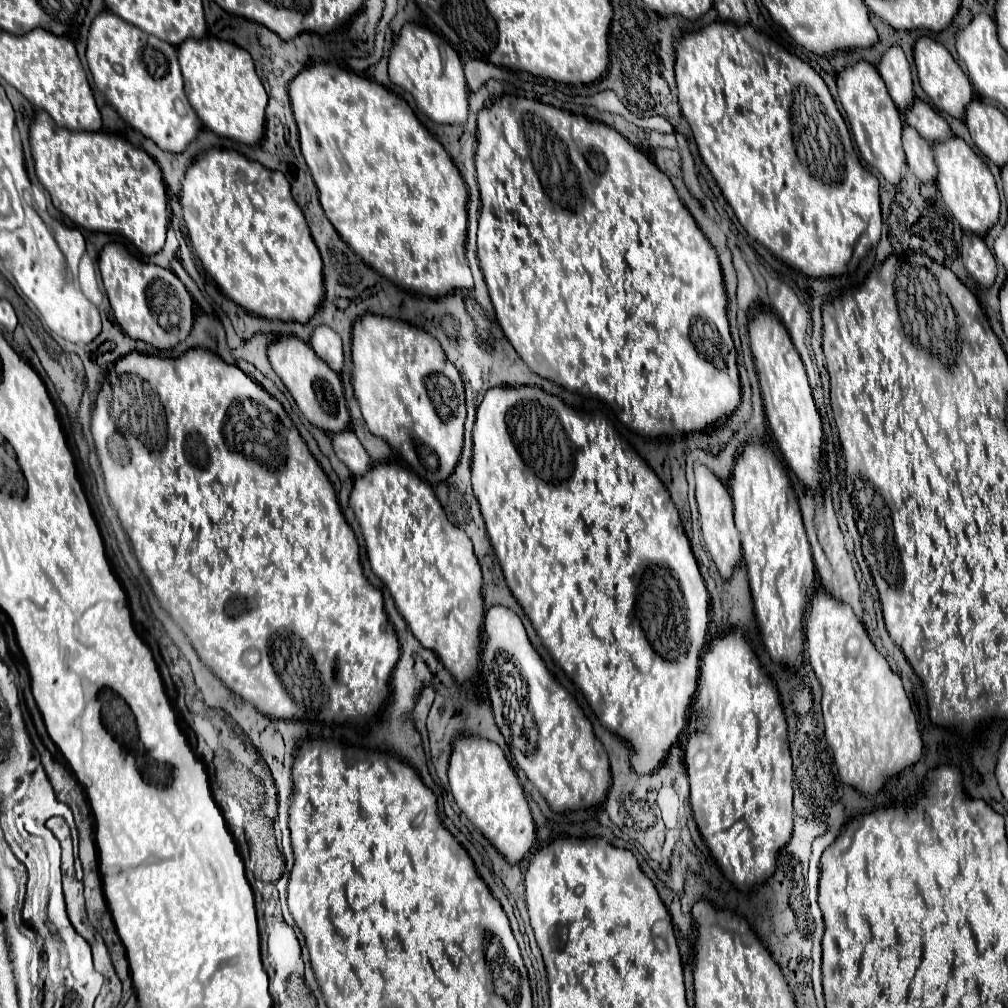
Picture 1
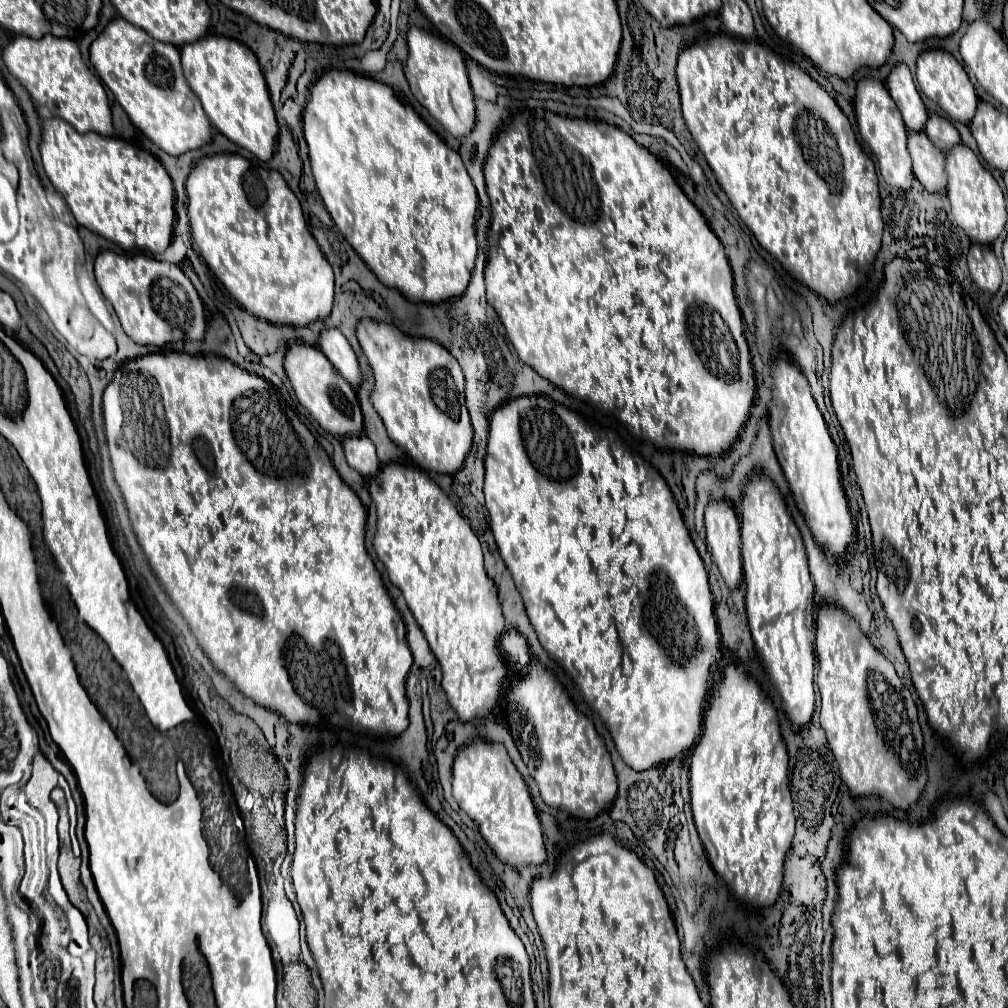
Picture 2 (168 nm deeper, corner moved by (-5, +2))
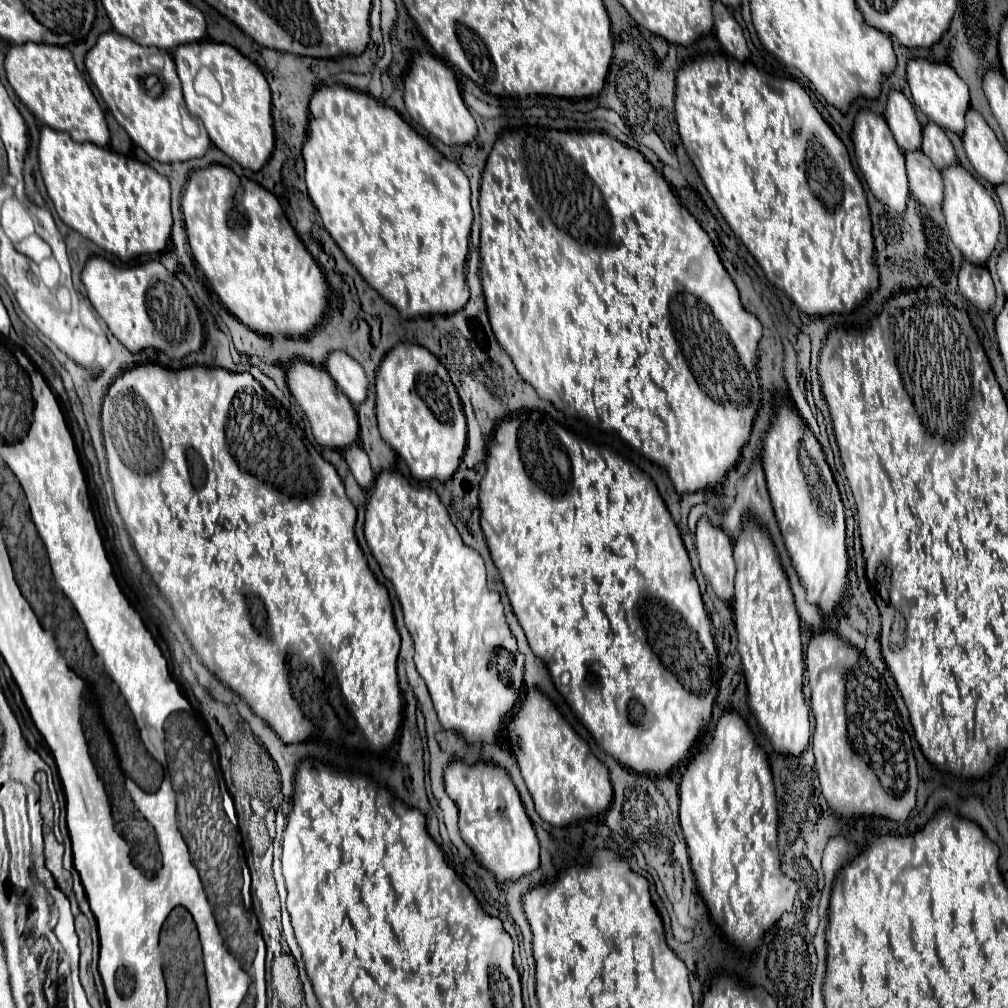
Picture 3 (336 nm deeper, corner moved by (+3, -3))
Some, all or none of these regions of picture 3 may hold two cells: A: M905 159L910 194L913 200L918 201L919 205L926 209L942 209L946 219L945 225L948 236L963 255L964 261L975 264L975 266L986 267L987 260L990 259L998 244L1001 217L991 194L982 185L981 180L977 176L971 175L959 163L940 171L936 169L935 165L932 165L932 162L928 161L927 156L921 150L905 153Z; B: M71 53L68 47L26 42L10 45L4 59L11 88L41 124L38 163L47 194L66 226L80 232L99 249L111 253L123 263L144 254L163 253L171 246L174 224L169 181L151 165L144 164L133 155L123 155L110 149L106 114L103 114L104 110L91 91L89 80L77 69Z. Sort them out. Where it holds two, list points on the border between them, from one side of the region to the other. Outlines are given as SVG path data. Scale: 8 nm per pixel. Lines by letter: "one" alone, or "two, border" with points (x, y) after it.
A: two, border (942, 171), (943, 190), (942, 208)
B: two, border (41, 126), (63, 130), (77, 141), (89, 141), (101, 147), (108, 146)

